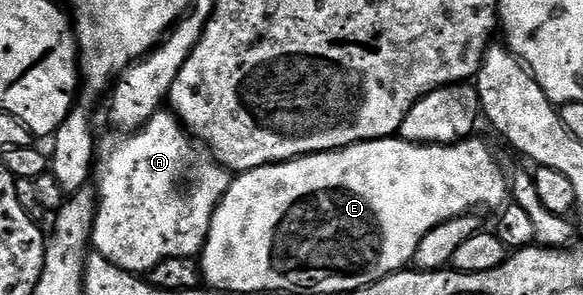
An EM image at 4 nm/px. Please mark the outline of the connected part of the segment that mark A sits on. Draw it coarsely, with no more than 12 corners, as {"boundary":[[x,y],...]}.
{"boundary":[[158,111],[105,159],[91,240],[200,256],[231,172]]}

